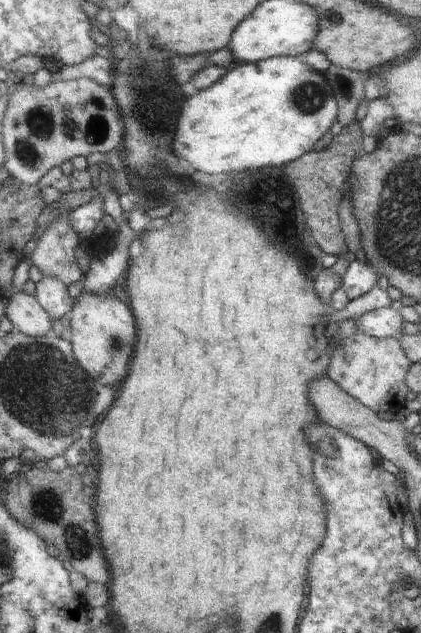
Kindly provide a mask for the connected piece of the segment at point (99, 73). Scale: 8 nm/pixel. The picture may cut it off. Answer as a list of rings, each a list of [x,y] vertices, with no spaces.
[[[95,54],[95,58],[87,58],[77,66],[62,66],[57,71],[56,77],[77,80],[77,78],[94,79],[98,84],[104,87],[111,86],[111,76],[115,70],[114,60],[111,60],[109,54]]]

